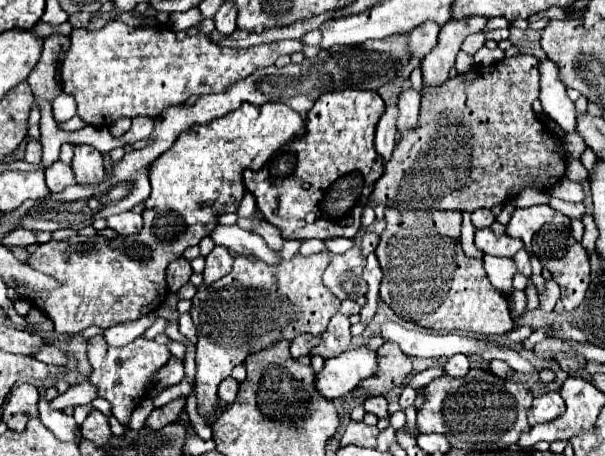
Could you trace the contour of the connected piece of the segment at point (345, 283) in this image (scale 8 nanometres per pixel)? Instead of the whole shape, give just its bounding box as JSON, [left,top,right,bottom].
[324,243,368,301]

